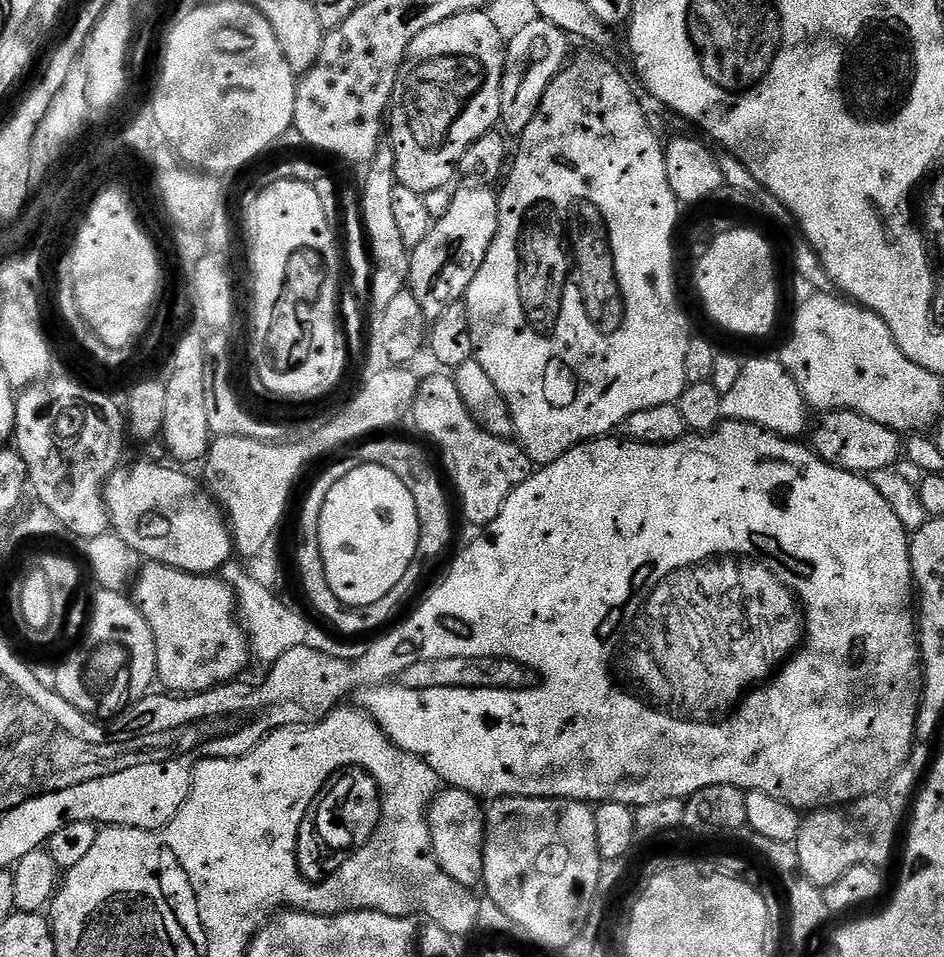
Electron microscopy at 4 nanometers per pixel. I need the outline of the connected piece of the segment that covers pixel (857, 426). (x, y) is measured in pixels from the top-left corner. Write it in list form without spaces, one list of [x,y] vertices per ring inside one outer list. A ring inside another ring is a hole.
[[[825,412],[819,419],[810,444],[816,455],[835,468],[857,474],[871,474],[893,467],[897,463],[895,460],[901,459],[902,436],[891,428],[870,422],[870,418],[857,412]]]

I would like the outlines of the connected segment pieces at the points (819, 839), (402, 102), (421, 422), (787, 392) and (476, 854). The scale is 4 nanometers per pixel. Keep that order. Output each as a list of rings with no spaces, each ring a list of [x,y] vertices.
[[[880,794],[864,796],[860,800],[852,801],[851,804],[835,808],[817,808],[809,811],[801,819],[800,829],[794,841],[804,877],[823,890],[826,886],[838,882],[838,878],[842,878],[842,874],[846,874],[850,866],[859,864],[884,866],[884,863],[891,858],[892,847],[896,844],[896,816],[898,816],[897,809],[892,808],[888,799]]]
[[[487,11],[463,12],[454,18],[446,18],[426,30],[422,30],[416,38],[410,42],[406,58],[402,62],[399,73],[396,77],[396,89],[392,95],[390,105],[390,145],[396,159],[396,179],[398,184],[404,188],[409,188],[421,194],[430,190],[439,188],[448,188],[451,180],[458,176],[458,165],[462,154],[487,132],[493,131],[500,124],[500,111],[502,110],[502,74],[504,73],[504,49],[506,40],[498,30],[495,29],[494,23],[488,17]]]
[[[436,370],[436,373],[433,376],[428,376],[419,381],[419,388],[416,392],[416,400],[413,402],[412,410],[411,410],[411,419],[416,419],[416,428],[421,432],[424,436],[429,436],[430,439],[433,440],[434,443],[440,447],[440,452],[444,455],[444,468],[443,471],[446,473],[448,471],[448,476],[452,479],[452,484],[456,487],[456,492],[460,495],[460,508],[464,511],[463,519],[470,523],[477,523],[478,526],[487,529],[489,524],[494,522],[494,518],[498,518],[498,514],[502,514],[502,506],[506,502],[506,498],[510,498],[510,494],[514,494],[514,490],[518,486],[522,486],[522,482],[526,482],[529,476],[532,475],[534,471],[534,462],[531,458],[529,458],[528,453],[524,451],[523,448],[520,447],[519,443],[513,442],[511,439],[503,440],[502,438],[498,438],[494,434],[490,434],[486,430],[482,430],[480,428],[480,423],[475,420],[474,417],[471,416],[470,413],[466,410],[466,406],[462,402],[462,398],[458,394],[458,386],[456,385],[455,375],[449,374],[444,370]]]
[[[760,356],[757,360],[745,359],[741,363],[738,382],[734,382],[734,387],[731,390],[722,393],[722,414],[724,420],[737,420],[738,422],[753,424],[759,428],[765,428],[767,432],[772,432],[776,436],[800,438],[804,432],[804,427],[808,424],[810,409],[804,403],[804,396],[798,390],[794,378],[785,370],[779,359],[767,360],[766,357]]]
[[[445,787],[428,807],[432,849],[446,874],[463,888],[479,889],[484,883],[484,825],[486,808],[466,790]]]

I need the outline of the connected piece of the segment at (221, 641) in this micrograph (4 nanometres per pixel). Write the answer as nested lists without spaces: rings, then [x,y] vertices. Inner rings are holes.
[[[148,562],[136,573],[134,579],[134,603],[146,618],[154,634],[156,647],[156,675],[172,694],[209,692],[221,684],[231,684],[248,668],[253,659],[252,646],[244,625],[238,619],[238,597],[235,590],[221,578],[209,574],[196,576],[165,564]]]

